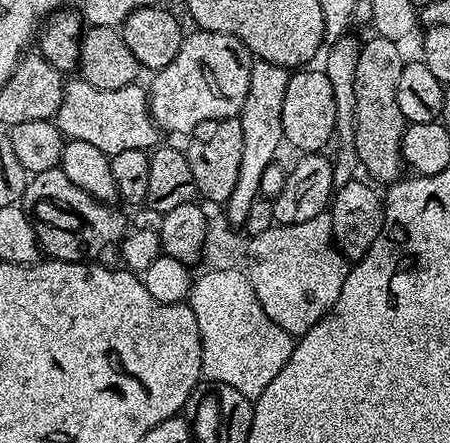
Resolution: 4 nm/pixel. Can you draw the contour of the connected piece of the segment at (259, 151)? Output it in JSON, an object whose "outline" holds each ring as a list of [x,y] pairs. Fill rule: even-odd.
{"outline":[[[261,61],[251,62],[250,65],[250,88],[246,94],[246,100],[240,112],[242,120],[242,132],[244,133],[244,153],[240,153],[240,169],[236,177],[236,187],[227,197],[224,204],[224,212],[231,225],[245,224],[248,217],[248,209],[252,209],[254,200],[259,198],[262,187],[262,178],[266,175],[266,170],[270,167],[270,162],[274,159],[274,154],[278,151],[278,146],[283,146],[282,137],[282,106],[284,105],[284,89],[288,89],[288,81],[291,72],[280,65],[263,63]]]}

